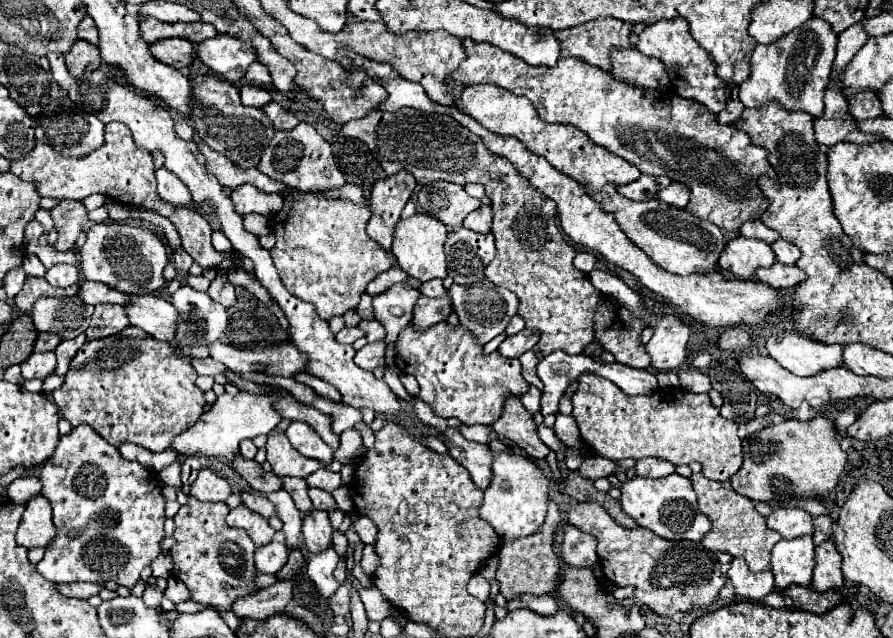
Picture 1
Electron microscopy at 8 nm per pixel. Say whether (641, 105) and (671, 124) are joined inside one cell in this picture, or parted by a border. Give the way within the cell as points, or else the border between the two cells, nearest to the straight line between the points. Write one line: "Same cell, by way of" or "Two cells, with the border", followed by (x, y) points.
Same cell, by way of (640, 113)

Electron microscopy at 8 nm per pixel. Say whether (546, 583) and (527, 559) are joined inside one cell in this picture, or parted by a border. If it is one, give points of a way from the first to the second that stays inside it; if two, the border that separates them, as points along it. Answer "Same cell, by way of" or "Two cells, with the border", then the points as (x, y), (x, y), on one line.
Same cell, by way of (537, 570)

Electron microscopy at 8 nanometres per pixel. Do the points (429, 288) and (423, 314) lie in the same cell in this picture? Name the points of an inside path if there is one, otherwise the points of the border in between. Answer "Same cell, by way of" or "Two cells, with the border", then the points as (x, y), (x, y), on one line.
Two cells, with the border (421, 295), (425, 295), (426, 297), (431, 298), (449, 296)

